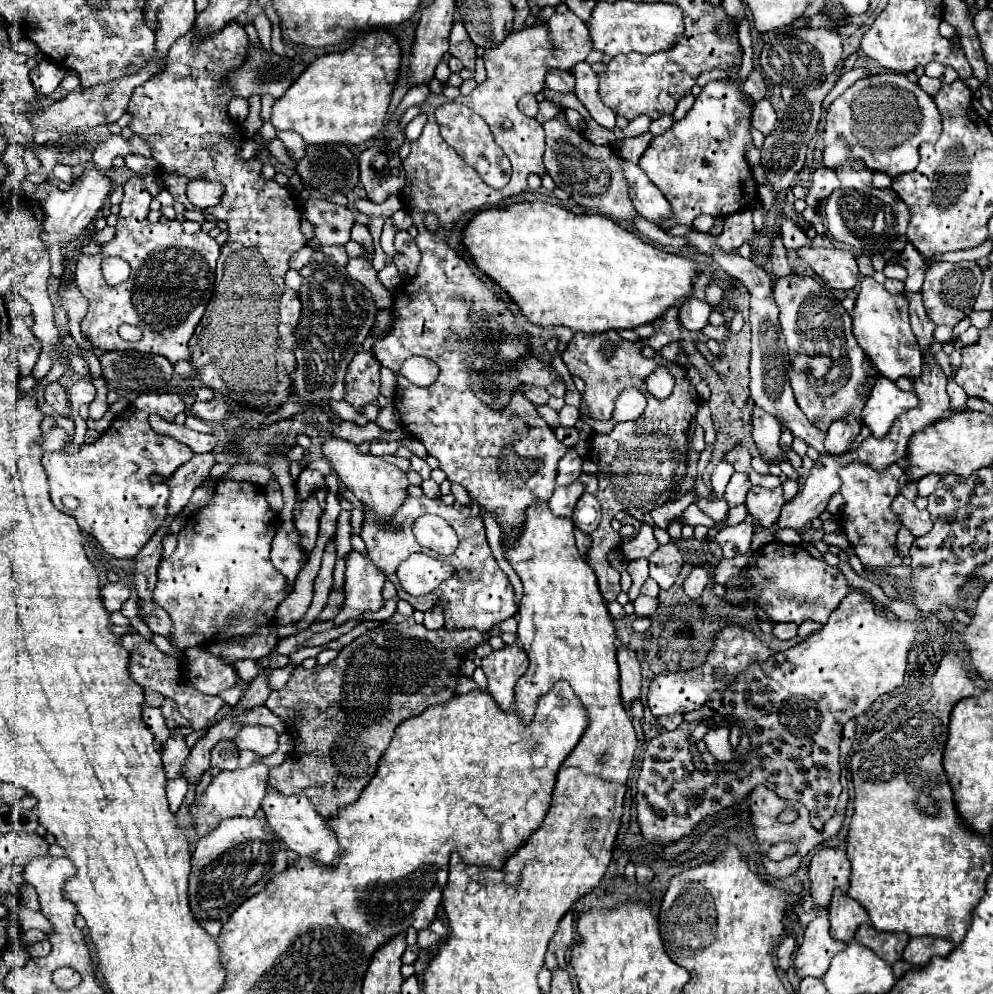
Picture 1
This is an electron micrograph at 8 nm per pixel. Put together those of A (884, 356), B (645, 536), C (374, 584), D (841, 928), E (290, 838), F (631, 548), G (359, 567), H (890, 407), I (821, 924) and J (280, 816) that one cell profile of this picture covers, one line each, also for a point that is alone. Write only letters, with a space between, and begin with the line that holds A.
A
B F
C G
D
E J
H
I

